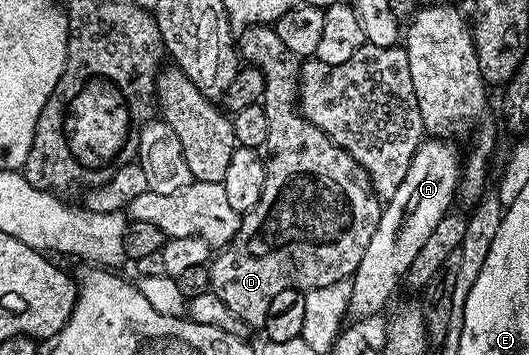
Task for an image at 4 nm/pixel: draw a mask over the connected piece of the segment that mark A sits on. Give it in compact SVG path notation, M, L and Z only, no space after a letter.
M426 140L419 146L418 151L412 156L408 164L408 172L396 188L396 192L385 203L384 209L378 217L378 226L374 230L372 240L368 240L368 248L364 248L364 256L352 275L351 300L349 313L358 318L370 318L373 314L378 314L390 302L390 297L398 288L398 284L403 282L404 276L409 275L412 268L412 260L416 260L416 255L420 253L420 248L424 248L424 243L428 236L440 224L443 216L451 213L450 206L456 202L456 195L460 190L460 179L464 162L458 158L458 150L450 143L450 140Z

